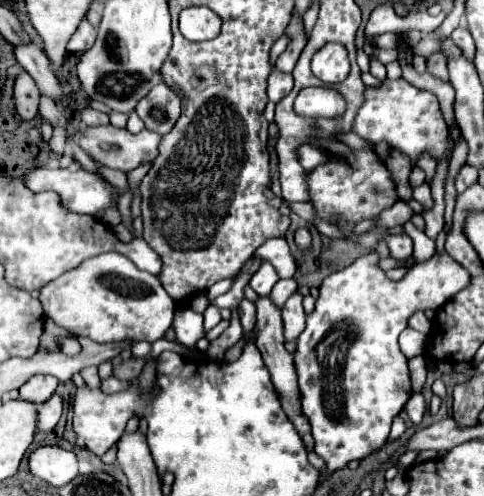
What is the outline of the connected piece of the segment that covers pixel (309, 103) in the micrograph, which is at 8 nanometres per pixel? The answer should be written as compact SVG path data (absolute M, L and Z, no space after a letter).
M309 87L303 89L295 99L295 113L311 119L337 119L345 113L347 101L343 95L329 87Z

